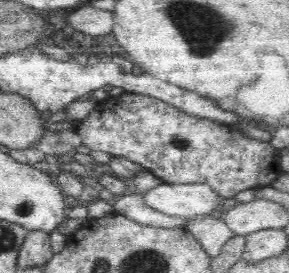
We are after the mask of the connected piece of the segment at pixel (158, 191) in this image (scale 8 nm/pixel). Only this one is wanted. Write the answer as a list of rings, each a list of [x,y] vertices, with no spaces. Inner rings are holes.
[[[160,183],[141,194],[146,206],[188,222],[192,217],[210,216],[222,208],[222,199],[211,186],[202,183]]]

